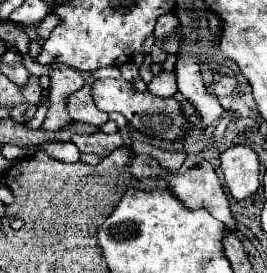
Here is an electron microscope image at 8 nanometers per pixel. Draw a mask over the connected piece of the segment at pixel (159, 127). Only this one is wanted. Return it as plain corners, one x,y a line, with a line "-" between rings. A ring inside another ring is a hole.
98,79
92,85
92,97
100,111
122,113
128,119
132,129
136,129
148,137
178,141
188,135
188,127
186,127
188,119
182,115
182,105
176,97
154,97
150,91
140,93
126,79

